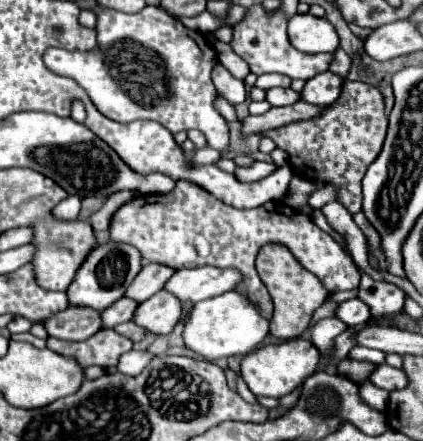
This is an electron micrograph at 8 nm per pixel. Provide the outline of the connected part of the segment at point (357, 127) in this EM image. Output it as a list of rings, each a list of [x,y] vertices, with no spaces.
[[[344,82],[342,94],[336,104],[322,112],[322,118],[292,122],[278,130],[266,130],[264,136],[274,138],[276,148],[288,152],[288,166],[294,176],[334,184],[338,188],[336,200],[350,212],[360,212],[362,178],[368,166],[382,150],[388,130],[388,116],[384,114],[382,94],[364,82]]]

